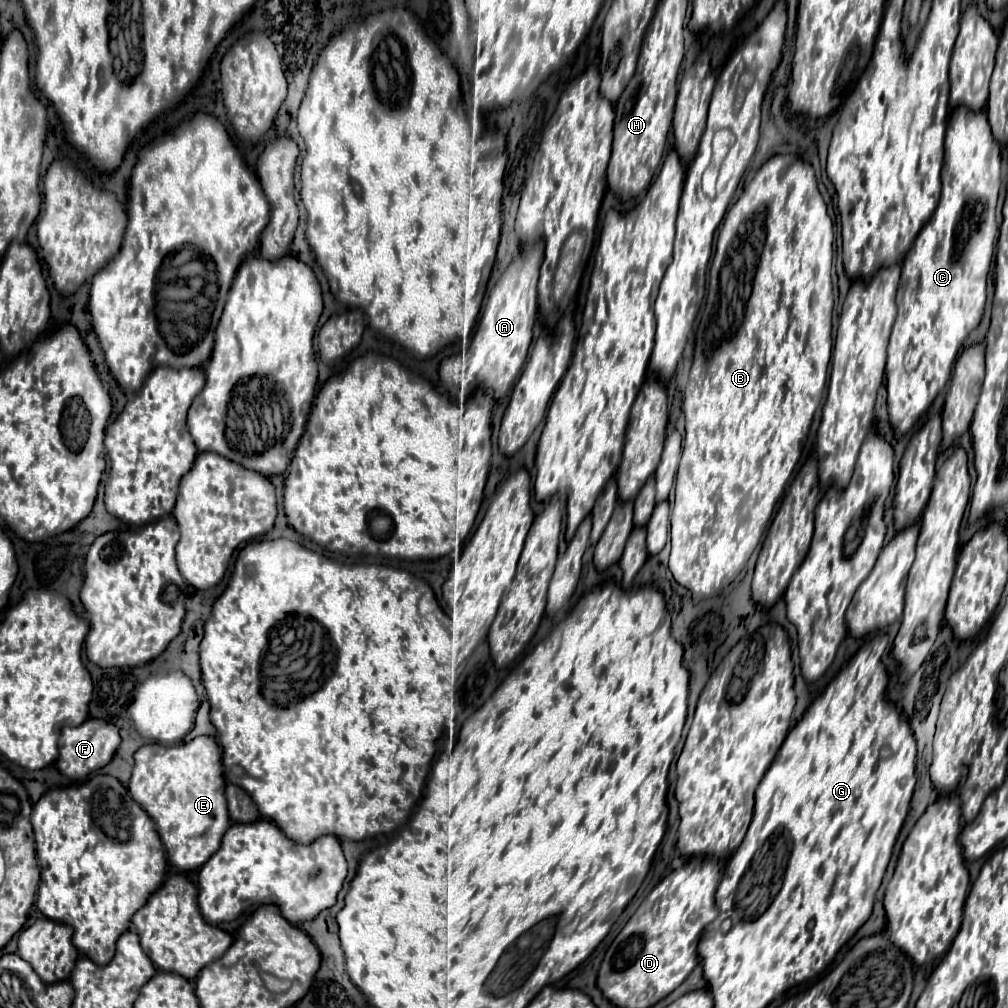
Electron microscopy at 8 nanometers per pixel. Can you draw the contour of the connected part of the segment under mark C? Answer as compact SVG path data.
M958 106L954 108L949 116L944 139L944 163L942 166L942 194L940 194L940 202L934 210L934 214L930 216L928 224L924 224L924 228L920 230L920 234L916 236L914 244L910 246L910 250L904 256L902 262L902 276L900 276L900 286L898 286L898 294L896 294L896 306L898 306L898 316L890 334L890 342L888 342L888 362L886 362L886 390L888 390L888 414L890 414L890 424L894 426L896 436L904 436L914 422L928 410L928 406L932 404L932 400L936 398L936 394L946 386L948 378L950 378L950 370L952 364L956 360L958 350L962 348L964 338L968 336L970 330L974 330L982 318L984 312L984 302L986 302L986 276L990 270L990 262L992 262L992 252L994 252L994 240L998 238L998 224L994 220L994 208L996 208L996 200L998 200L998 190L1000 190L1000 146L998 142L994 142L994 136L990 132L990 124L986 120L984 112L974 112L966 106Z

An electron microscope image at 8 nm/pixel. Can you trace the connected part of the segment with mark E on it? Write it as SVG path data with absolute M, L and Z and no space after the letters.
M196 736L190 742L162 746L162 744L146 744L134 754L134 768L128 790L132 798L148 812L154 820L160 840L166 846L170 862L180 872L190 872L200 868L218 848L222 834L230 826L230 814L226 814L226 796L224 796L224 766L222 766L222 748L218 746L214 736Z

